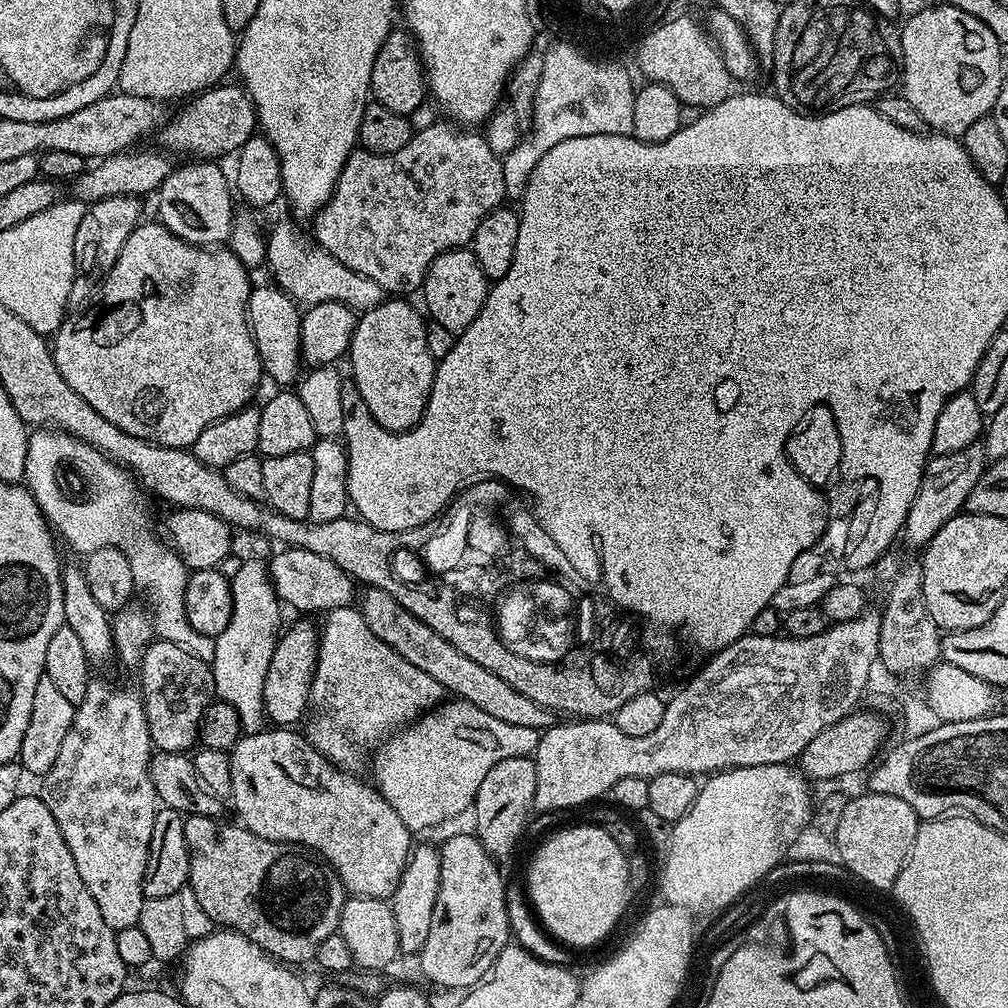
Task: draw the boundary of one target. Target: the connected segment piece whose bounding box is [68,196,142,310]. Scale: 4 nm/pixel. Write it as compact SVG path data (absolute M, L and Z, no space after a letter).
M111 196L84 208L82 222L78 222L78 234L74 234L76 277L70 286L69 309L83 309L95 297L106 274L110 274L114 262L118 262L126 238L130 238L132 231L142 222L140 204L141 201L134 196Z

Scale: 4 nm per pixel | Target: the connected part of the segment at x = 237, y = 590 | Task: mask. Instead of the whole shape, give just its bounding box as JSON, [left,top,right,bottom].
[210,558,282,736]

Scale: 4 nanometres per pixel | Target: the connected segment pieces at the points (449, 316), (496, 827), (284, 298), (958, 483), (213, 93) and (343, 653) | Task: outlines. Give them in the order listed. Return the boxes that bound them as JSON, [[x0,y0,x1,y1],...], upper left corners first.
[[422,248,490,334],[474,756,537,858],[248,282,302,386],[902,442,985,550],[158,82,257,158],[306,607,446,774]]

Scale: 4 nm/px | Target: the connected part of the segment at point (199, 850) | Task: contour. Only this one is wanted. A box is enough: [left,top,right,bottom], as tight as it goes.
[184,814,346,966]

